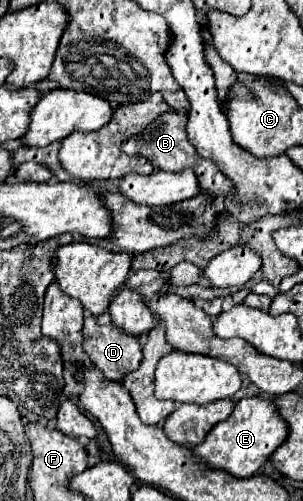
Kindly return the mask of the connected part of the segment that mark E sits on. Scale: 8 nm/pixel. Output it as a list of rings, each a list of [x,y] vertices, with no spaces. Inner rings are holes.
[[[245,396],[237,402],[231,416],[219,422],[207,434],[203,444],[193,448],[193,452],[211,468],[225,470],[239,478],[249,478],[269,460],[275,448],[279,448],[283,440],[287,440],[287,432],[287,422],[275,410],[273,400],[265,400],[261,396]]]

